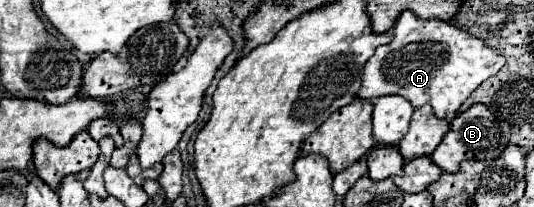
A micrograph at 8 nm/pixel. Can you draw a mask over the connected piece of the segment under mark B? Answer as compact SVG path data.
M473 104L469 110L461 112L453 122L451 130L445 134L441 144L431 154L431 160L445 172L457 172L463 160L493 160L509 144L509 126L507 122L497 120L485 104Z

